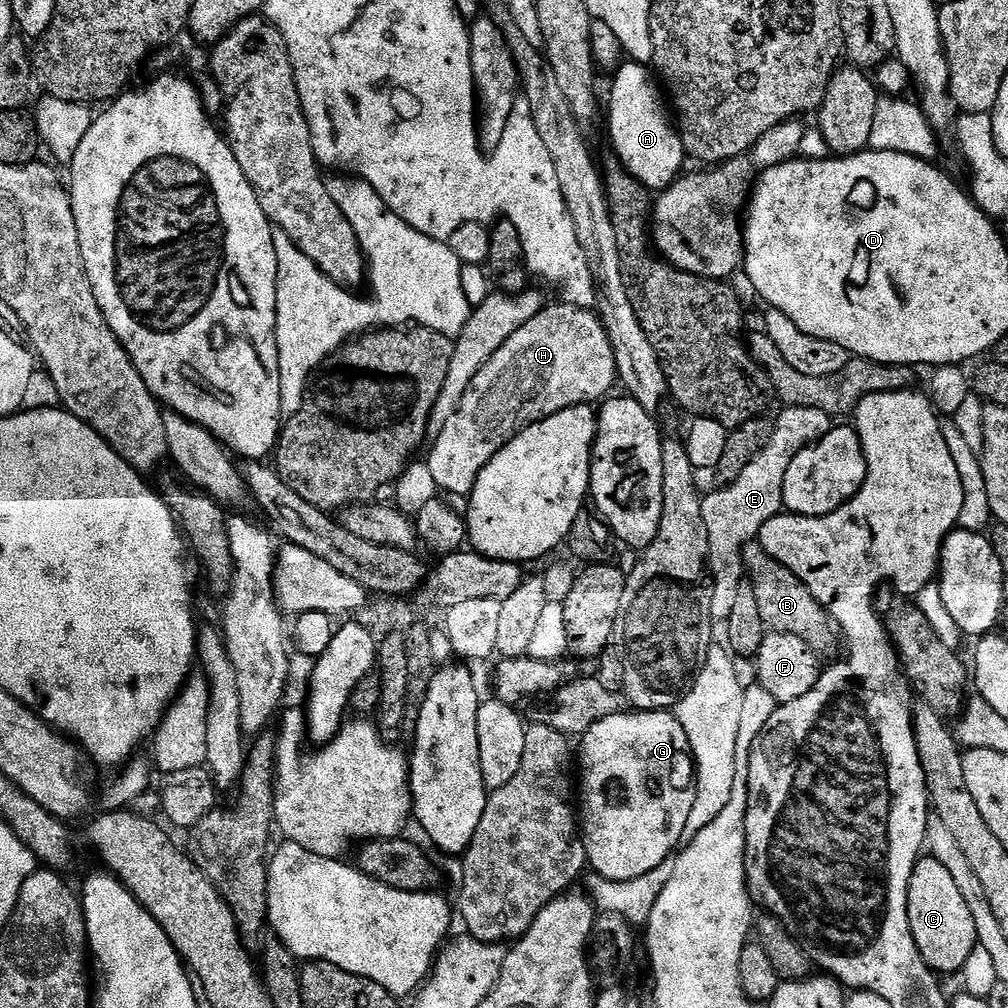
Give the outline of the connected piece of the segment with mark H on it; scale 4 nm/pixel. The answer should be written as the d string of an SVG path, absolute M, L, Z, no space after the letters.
M563 302L549 303L534 318L530 318L530 322L526 322L526 326L522 326L522 330L518 330L518 334L510 334L510 338L500 347L498 351L490 358L490 362L486 362L486 366L482 366L482 370L478 370L478 374L474 378L474 382L470 382L470 390L466 390L466 394L462 398L462 406L450 417L450 422L446 422L446 426L442 426L442 434L436 436L431 443L432 453L426 457L430 471L434 474L434 482L437 483L441 493L448 492L449 497L454 496L471 496L474 490L474 482L478 478L478 474L482 474L482 470L486 466L486 462L490 462L490 458L494 458L494 454L498 454L498 450L502 450L502 446L506 446L506 442L510 442L522 430L526 430L530 426L534 426L538 422L542 422L548 416L558 414L567 408L573 408L579 404L589 402L600 402L605 399L613 391L612 387L617 387L618 377L616 374L616 359L614 358L614 350L610 346L610 338L606 334L604 325L601 324L599 315L595 311L587 308L575 308L572 304Z

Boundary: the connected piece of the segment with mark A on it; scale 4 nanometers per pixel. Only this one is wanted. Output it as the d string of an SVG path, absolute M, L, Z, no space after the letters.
M621 63L614 75L616 77L612 80L612 97L608 100L611 151L616 153L629 174L650 190L669 188L681 175L680 167L686 161L686 153L679 131L674 127L669 113L668 116L664 113L665 101L662 99L661 89L653 73L643 64Z

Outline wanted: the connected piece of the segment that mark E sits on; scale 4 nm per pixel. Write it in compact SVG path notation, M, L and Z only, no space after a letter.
M806 406L797 408L785 407L784 413L780 417L775 417L774 434L770 442L738 474L738 478L733 484L726 484L717 487L717 492L705 495L702 499L702 522L706 522L708 531L708 558L710 561L710 583L712 585L712 618L716 622L726 622L730 618L730 610L734 607L734 598L738 598L738 586L745 583L746 573L744 570L744 547L753 543L759 537L762 526L770 522L770 518L781 515L784 508L784 483L786 482L786 470L790 470L790 462L802 449L807 448L809 444L816 443L834 426L833 417L827 416L822 410L810 410Z

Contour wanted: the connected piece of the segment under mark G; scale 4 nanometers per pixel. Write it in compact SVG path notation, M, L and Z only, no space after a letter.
M629 710L590 726L578 744L578 796L584 799L584 805L581 803L578 808L578 819L588 855L587 867L595 875L626 882L662 866L681 847L682 830L686 830L690 806L694 806L696 797L694 761L682 722L668 710Z

